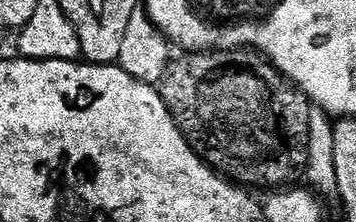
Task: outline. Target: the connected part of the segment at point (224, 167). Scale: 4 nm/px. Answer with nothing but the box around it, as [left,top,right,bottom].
[159,48,311,192]

